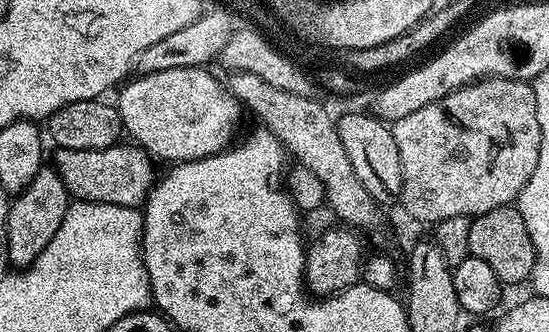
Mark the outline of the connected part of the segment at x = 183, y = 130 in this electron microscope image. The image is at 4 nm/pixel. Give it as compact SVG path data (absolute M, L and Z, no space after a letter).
M200 66L175 67L170 71L141 74L126 81L119 90L121 99L116 99L115 102L117 111L121 114L124 133L130 134L133 137L130 139L146 154L157 160L162 158L165 164L194 162L217 154L221 150L230 149L234 141L233 133L236 132L237 125L241 122L243 107L237 97L228 90L226 83L222 79L220 82L215 75L208 74L207 71L209 70Z

